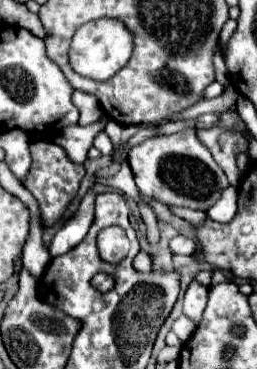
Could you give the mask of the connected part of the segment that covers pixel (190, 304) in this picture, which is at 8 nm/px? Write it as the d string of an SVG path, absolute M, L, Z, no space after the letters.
M191 281L191 285L187 287L185 291L185 301L183 301L183 313L193 319L197 325L201 321L201 315L205 311L205 305L207 305L207 293L209 293L209 287L201 285L199 281Z

